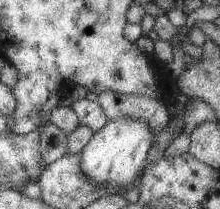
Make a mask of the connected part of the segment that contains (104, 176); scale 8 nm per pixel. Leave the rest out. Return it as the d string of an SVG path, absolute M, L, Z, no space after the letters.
M117 114L103 129L93 133L92 138L79 153L81 173L88 177L88 181L98 186L113 186L120 190L128 188L141 177L152 145L152 133L145 122L137 117L126 119L124 114Z

